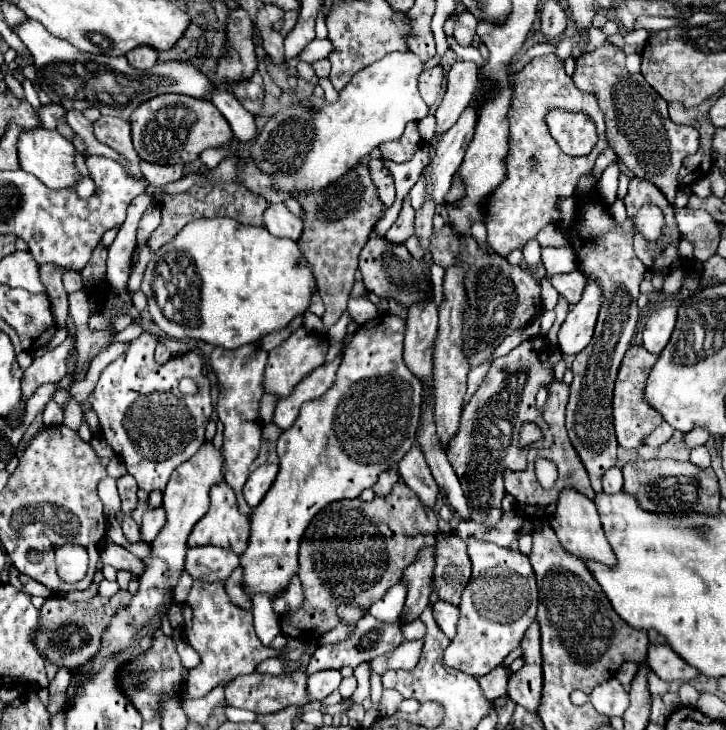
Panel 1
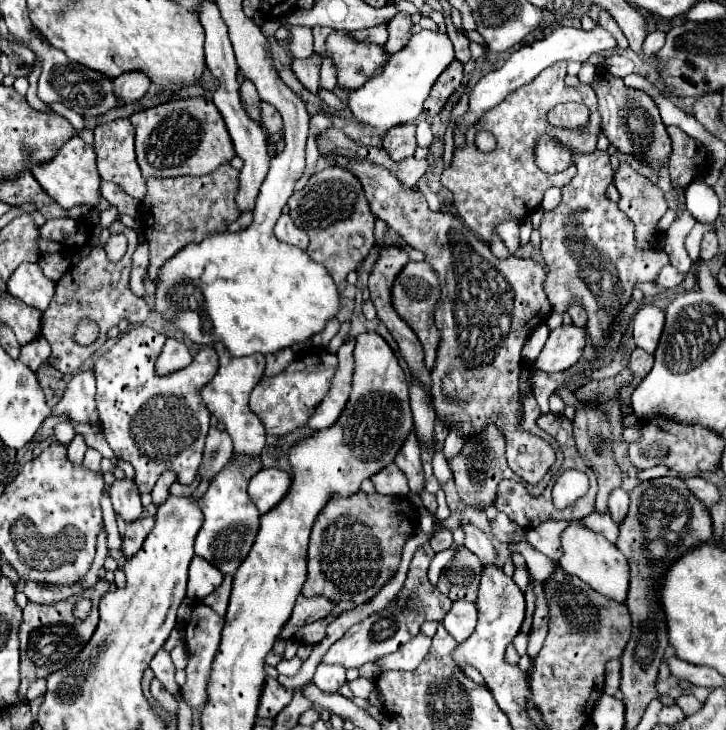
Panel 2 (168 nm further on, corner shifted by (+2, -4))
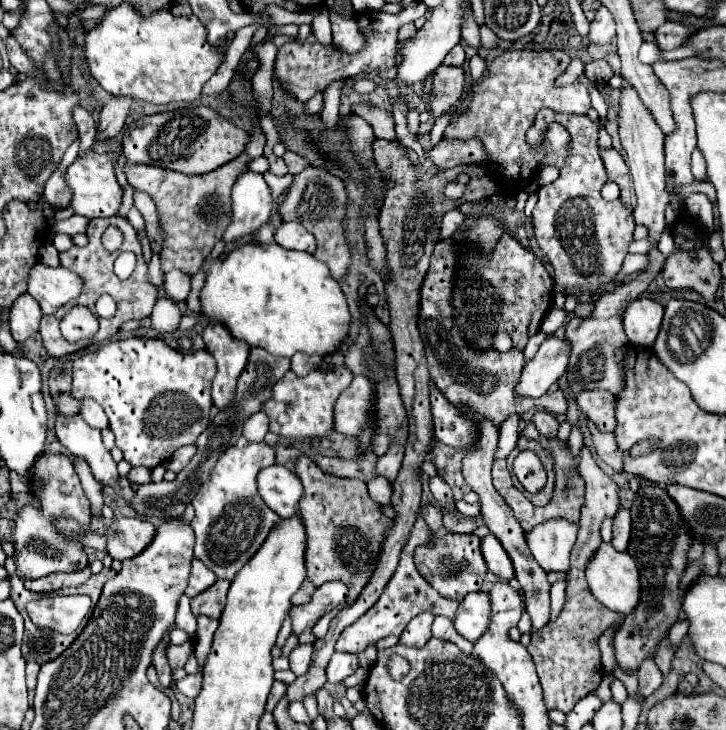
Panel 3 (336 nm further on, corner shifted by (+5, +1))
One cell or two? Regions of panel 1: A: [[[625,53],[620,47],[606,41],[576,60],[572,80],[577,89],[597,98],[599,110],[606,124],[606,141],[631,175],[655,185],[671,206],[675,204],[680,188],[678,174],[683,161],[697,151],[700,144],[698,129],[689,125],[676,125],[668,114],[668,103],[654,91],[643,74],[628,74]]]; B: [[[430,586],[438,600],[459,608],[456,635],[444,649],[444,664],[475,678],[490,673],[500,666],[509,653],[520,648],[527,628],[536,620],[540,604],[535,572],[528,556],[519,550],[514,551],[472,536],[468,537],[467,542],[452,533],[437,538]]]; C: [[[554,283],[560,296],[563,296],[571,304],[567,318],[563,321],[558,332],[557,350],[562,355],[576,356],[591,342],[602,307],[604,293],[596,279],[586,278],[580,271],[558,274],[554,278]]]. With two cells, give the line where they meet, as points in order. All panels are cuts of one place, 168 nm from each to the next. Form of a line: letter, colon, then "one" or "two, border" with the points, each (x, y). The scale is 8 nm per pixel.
A: one
B: two, border (466, 542), (466, 553), (471, 571), (458, 605)
C: two, border (586, 278), (580, 298), (571, 305)

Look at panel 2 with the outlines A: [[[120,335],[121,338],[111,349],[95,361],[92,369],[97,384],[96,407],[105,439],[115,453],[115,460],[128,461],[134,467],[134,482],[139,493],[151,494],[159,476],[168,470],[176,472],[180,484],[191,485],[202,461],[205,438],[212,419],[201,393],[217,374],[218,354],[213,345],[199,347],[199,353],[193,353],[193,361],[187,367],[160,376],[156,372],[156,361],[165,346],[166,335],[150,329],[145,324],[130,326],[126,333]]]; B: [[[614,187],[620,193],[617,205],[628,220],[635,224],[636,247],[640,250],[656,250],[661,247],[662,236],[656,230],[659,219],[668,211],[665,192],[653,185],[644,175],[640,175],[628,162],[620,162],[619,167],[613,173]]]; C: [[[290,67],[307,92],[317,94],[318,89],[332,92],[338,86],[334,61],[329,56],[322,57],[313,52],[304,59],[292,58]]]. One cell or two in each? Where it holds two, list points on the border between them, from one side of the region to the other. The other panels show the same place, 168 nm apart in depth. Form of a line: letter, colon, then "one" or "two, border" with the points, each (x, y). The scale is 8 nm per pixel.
A: one
B: one
C: two, border (323, 57), (319, 69), (318, 88)

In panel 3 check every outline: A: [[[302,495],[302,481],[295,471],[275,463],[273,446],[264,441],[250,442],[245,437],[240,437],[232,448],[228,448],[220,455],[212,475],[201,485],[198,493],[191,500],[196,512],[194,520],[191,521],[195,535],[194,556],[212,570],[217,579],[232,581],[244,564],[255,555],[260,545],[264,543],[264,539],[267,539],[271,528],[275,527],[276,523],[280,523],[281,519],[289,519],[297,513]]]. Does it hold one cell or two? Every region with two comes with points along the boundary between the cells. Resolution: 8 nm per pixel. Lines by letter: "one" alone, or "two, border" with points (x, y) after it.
A: two, border (274, 463), (263, 467), (255, 476), (256, 491), (261, 499), (281, 518)

